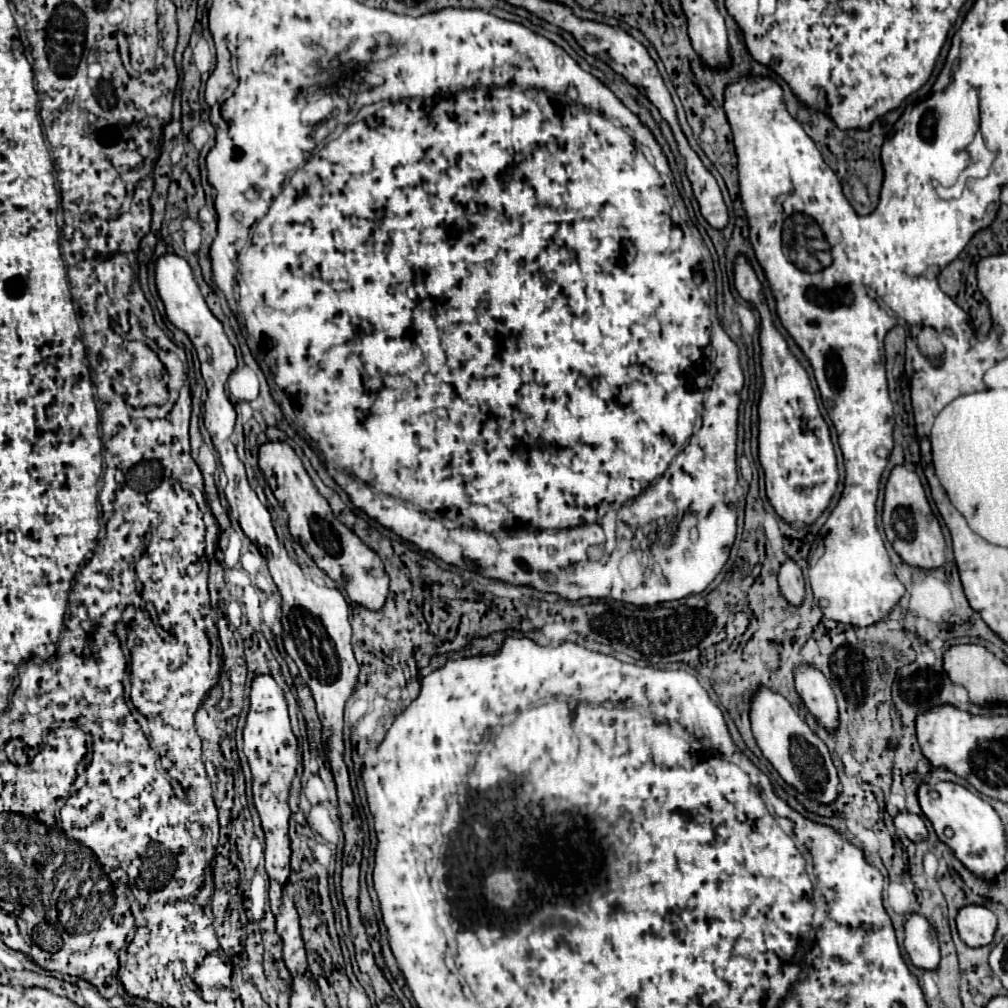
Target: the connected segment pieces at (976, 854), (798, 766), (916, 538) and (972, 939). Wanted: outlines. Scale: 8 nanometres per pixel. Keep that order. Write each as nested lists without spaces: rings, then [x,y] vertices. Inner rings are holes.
[[[940,781],[936,785],[922,783],[918,787],[918,801],[924,815],[934,825],[934,831],[940,837],[940,841],[944,841],[972,873],[986,879],[994,879],[1006,867],[1004,827],[996,811],[986,801],[952,781]],[[944,827],[952,827],[954,835],[946,837]]]
[[[760,685],[752,691],[750,701],[750,725],[754,739],[762,751],[762,755],[774,765],[780,777],[794,785],[800,793],[810,799],[832,803],[838,795],[838,773],[830,759],[828,747],[822,739],[806,725],[806,721],[796,713],[792,703],[780,693],[772,691],[766,685]]]
[[[904,465],[894,467],[888,477],[888,483],[886,483],[884,531],[886,531],[886,539],[892,543],[894,551],[902,557],[904,563],[908,563],[912,567],[920,567],[920,569],[942,567],[946,543],[944,543],[940,523],[932,515],[930,503],[926,499],[926,493],[922,489],[918,475]]]
[[[966,905],[956,915],[956,927],[966,945],[982,947],[994,939],[996,915],[982,905]]]

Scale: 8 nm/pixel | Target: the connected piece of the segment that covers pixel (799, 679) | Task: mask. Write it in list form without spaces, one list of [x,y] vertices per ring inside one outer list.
[[[796,665],[794,667],[796,691],[802,697],[808,711],[818,719],[822,727],[834,731],[838,725],[838,707],[834,691],[826,681],[824,673],[818,673],[814,665]]]

